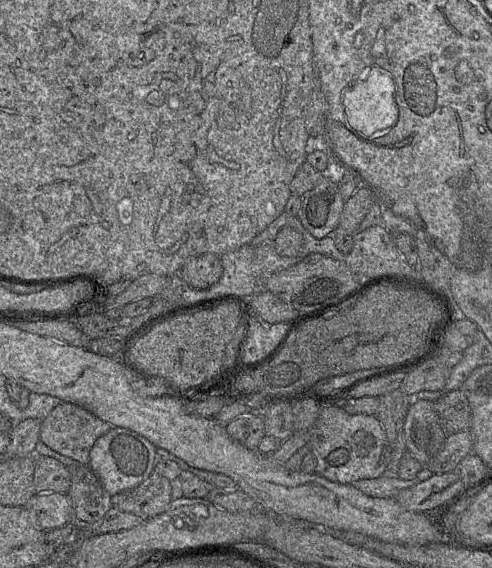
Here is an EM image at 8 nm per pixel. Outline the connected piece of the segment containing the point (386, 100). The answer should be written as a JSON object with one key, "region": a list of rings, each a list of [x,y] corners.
{"region":[[[368,67],[368,68],[364,69],[360,73],[360,76],[352,84],[350,84],[348,88],[345,89],[345,91],[343,93],[343,105],[344,105],[344,111],[345,111],[347,121],[352,128],[354,128],[356,131],[361,132],[363,135],[368,137],[368,139],[363,139],[363,140],[372,140],[375,137],[386,134],[386,133],[390,132],[390,130],[396,124],[396,122],[398,120],[399,110],[398,110],[398,105],[395,100],[395,94],[396,94],[396,85],[395,85],[395,82],[392,78],[391,74],[388,71],[385,71],[383,69],[373,68],[373,67]]]}

